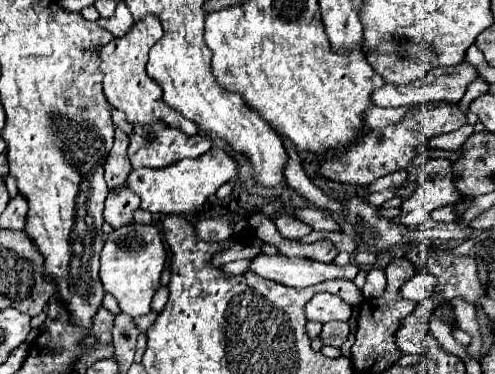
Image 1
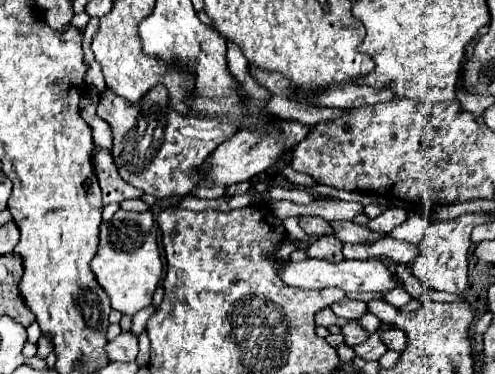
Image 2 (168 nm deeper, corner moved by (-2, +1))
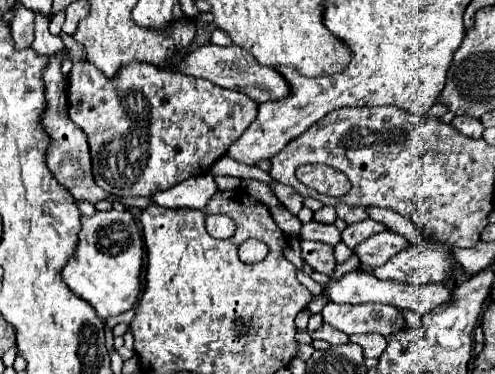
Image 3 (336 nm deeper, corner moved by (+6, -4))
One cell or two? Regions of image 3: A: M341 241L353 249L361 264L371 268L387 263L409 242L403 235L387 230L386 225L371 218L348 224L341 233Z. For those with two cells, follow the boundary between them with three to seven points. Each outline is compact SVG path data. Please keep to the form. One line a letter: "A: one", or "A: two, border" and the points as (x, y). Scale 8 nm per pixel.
A: two, border (386, 230), (384, 229), (367, 236), (352, 248)

